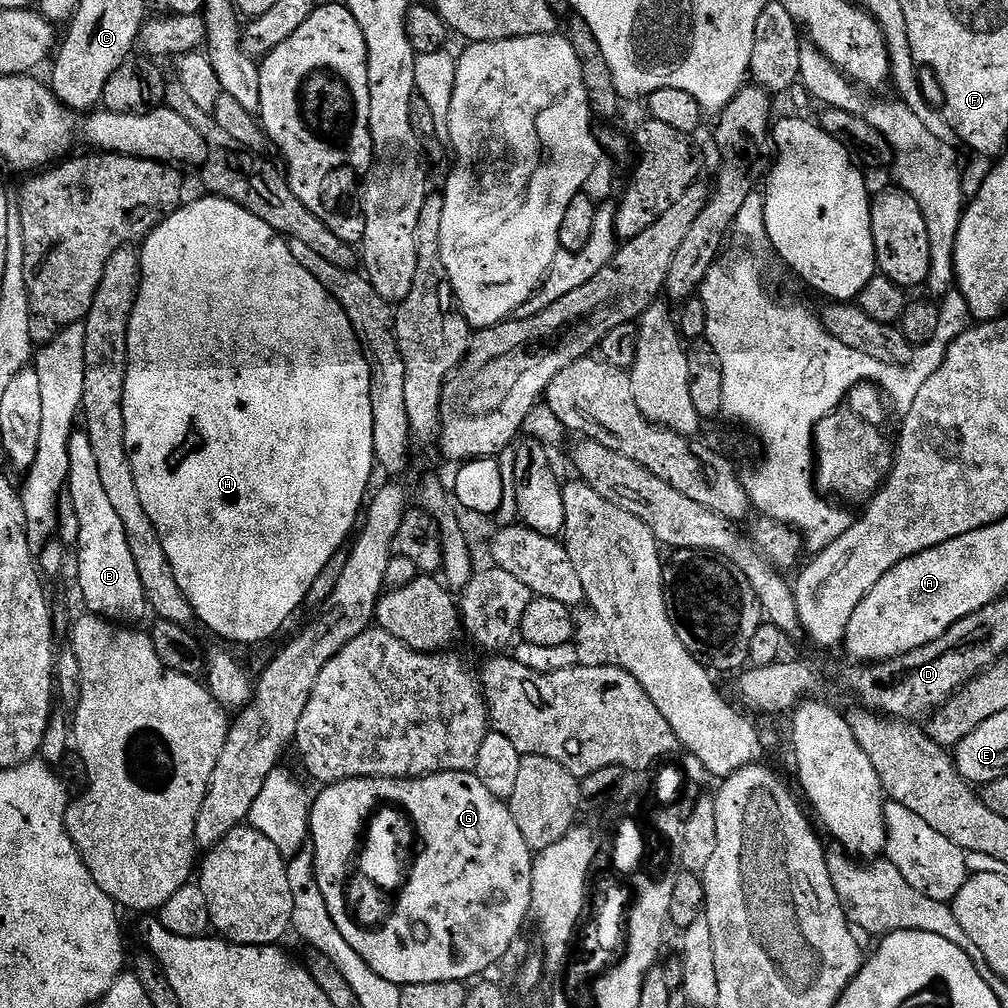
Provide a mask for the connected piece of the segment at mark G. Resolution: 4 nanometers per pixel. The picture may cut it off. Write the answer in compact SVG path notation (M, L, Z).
M439 772L433 776L426 776L418 780L384 780L381 784L372 784L376 788L376 800L404 800L408 808L412 808L412 816L420 820L420 836L424 836L424 856L420 856L420 864L416 864L416 872L412 872L412 884L408 884L408 892L404 892L404 900L400 900L400 916L388 924L388 932L360 932L356 924L348 924L348 911L346 910L345 888L341 884L324 884L322 894L325 895L326 906L333 916L333 920L342 937L346 938L350 946L362 956L363 961L371 970L381 978L398 985L417 984L418 982L472 982L483 977L487 968L492 968L512 948L516 935L524 928L524 919L529 919L532 911L532 861L534 853L532 848L522 838L522 830L518 830L518 822L510 814L507 803L499 800L472 772Z

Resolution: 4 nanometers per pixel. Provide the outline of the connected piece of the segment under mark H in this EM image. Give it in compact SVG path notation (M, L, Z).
M205 195L205 200L196 200L193 204L185 203L177 208L174 214L167 216L157 228L143 241L140 252L140 290L136 293L136 305L128 327L128 369L126 370L126 390L124 391L124 421L126 422L126 450L128 461L134 470L134 486L138 486L138 498L142 498L142 510L150 518L158 538L162 542L162 550L166 550L166 558L174 570L174 578L182 590L182 594L190 602L197 621L201 620L210 631L224 640L233 640L236 644L256 644L259 640L268 640L308 599L310 585L314 578L336 552L341 551L349 543L354 529L362 516L362 509L369 495L368 483L372 480L372 468L377 467L374 454L374 410L370 406L370 366L364 357L360 339L356 336L354 326L342 310L342 306L294 254L290 254L288 240L280 233L266 226L262 218L254 218L250 210L238 206L234 202L224 200L220 196Z

